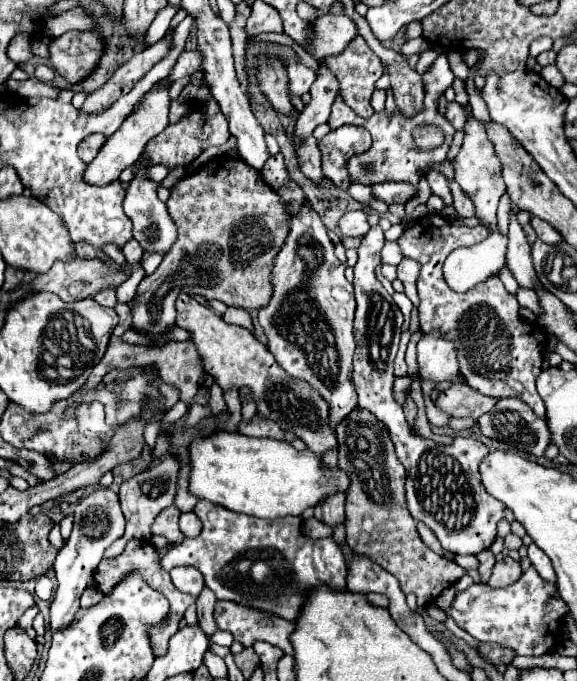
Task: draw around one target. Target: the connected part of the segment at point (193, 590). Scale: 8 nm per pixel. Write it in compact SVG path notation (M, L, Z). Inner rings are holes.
M190 566L174 568L174 570L170 572L170 578L172 578L174 586L176 586L180 592L186 592L186 594L192 594L192 596L198 596L198 594L204 590L202 574L200 574L196 568L190 568Z

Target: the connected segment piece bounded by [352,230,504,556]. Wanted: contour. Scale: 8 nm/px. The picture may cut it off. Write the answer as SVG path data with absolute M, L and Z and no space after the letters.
M370 230L358 246L358 262L354 266L354 292L356 292L356 322L354 322L354 372L352 382L358 394L358 408L370 410L382 420L396 446L398 460L406 468L406 496L408 510L414 520L422 520L440 540L444 550L454 554L480 554L488 550L496 538L496 524L504 518L504 506L492 498L480 478L480 462L488 456L488 448L474 436L456 436L450 446L436 444L416 436L408 426L402 406L392 396L394 382L394 358L400 342L402 312L392 302L392 296L376 278L374 270L382 262L380 252L384 248L382 230Z

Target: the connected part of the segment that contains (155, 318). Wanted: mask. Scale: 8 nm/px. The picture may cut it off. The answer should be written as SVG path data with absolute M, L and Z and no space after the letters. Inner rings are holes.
M220 154L206 162L196 172L182 178L172 190L166 202L168 212L176 224L178 238L172 248L166 252L162 264L152 276L146 276L136 292L132 308L132 326L150 334L158 334L164 328L172 326L172 308L178 294L186 292L190 296L206 296L208 300L216 298L228 306L258 310L268 302L272 294L270 272L284 238L288 236L288 218L280 204L280 198L272 192L272 188L264 182L260 172L248 166L240 158L232 158L228 154Z

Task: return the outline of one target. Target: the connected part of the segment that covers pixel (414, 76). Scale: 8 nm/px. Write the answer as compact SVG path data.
M376 40L374 44L368 44L368 46L380 56L384 70L390 76L390 88L396 98L396 106L404 110L408 116L418 114L418 110L422 108L422 100L424 100L420 74L412 66L408 66L406 58L400 52L384 48Z

